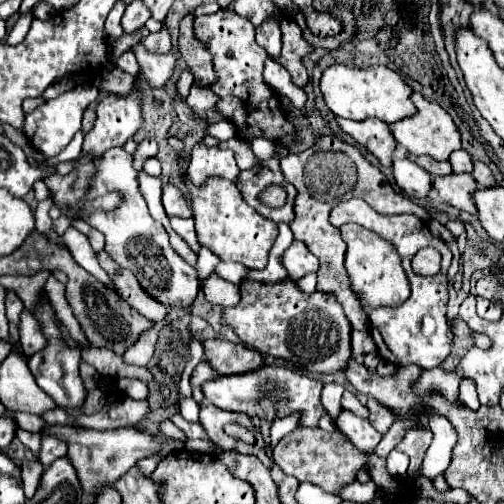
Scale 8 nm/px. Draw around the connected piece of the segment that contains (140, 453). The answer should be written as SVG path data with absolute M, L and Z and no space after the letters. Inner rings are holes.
M46 426L42 430L42 436L54 436L60 438L68 444L68 460L78 472L80 484L88 496L92 496L100 486L104 484L114 484L130 466L134 466L140 458L148 458L152 454L162 452L172 438L162 436L152 436L148 432L140 432L136 428L116 428L116 430L86 430L86 428L76 428L76 426Z

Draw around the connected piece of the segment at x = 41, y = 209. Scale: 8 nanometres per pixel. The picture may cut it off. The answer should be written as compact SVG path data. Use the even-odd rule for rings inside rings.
M52 194L46 200L38 202L38 206L36 206L36 212L34 212L36 214L36 230L44 232L52 242L58 242L58 234L52 232L52 220L48 216L50 208L52 208Z

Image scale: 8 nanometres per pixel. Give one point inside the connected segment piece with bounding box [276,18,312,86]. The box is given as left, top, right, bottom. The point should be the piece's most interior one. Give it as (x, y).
(294, 48)

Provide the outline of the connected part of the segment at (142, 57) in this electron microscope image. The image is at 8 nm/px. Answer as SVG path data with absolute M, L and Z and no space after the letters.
M140 44L134 46L132 50L140 62L142 74L148 80L150 88L164 88L174 74L176 56L174 54L164 54L164 56L162 54L150 54Z

